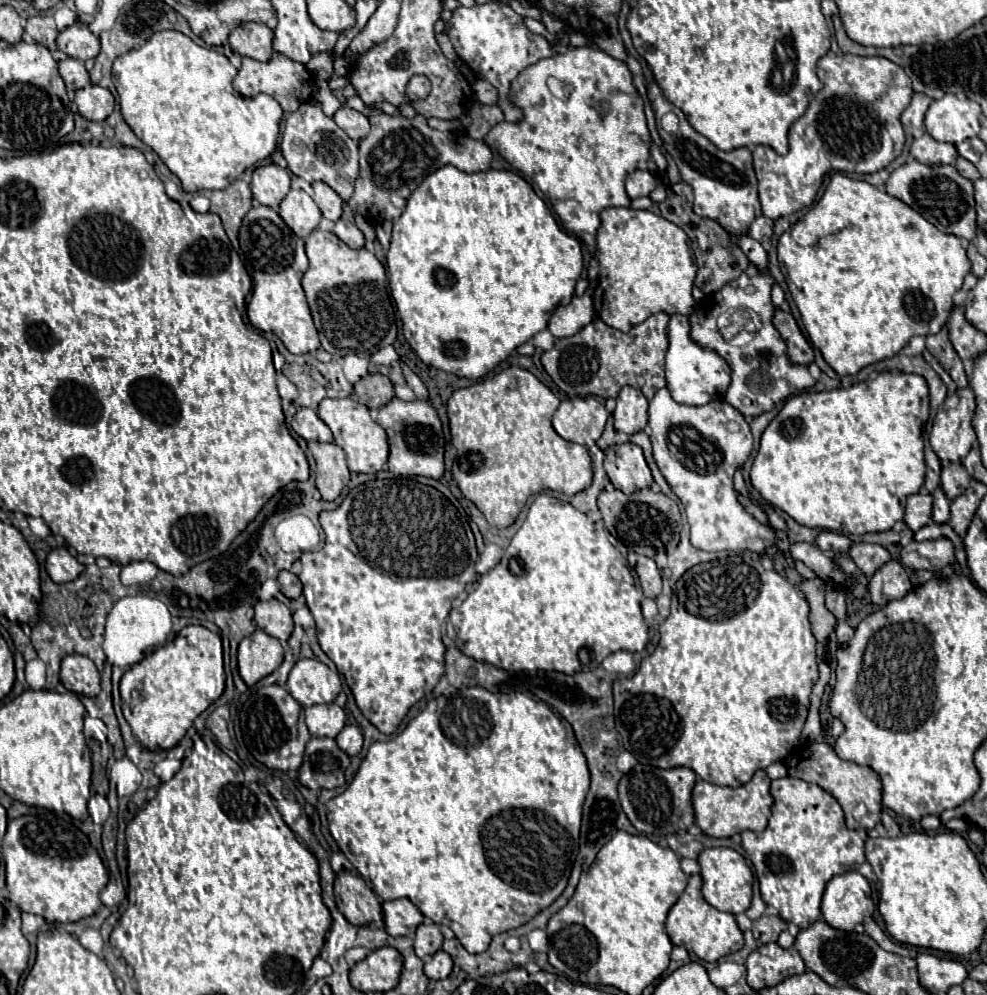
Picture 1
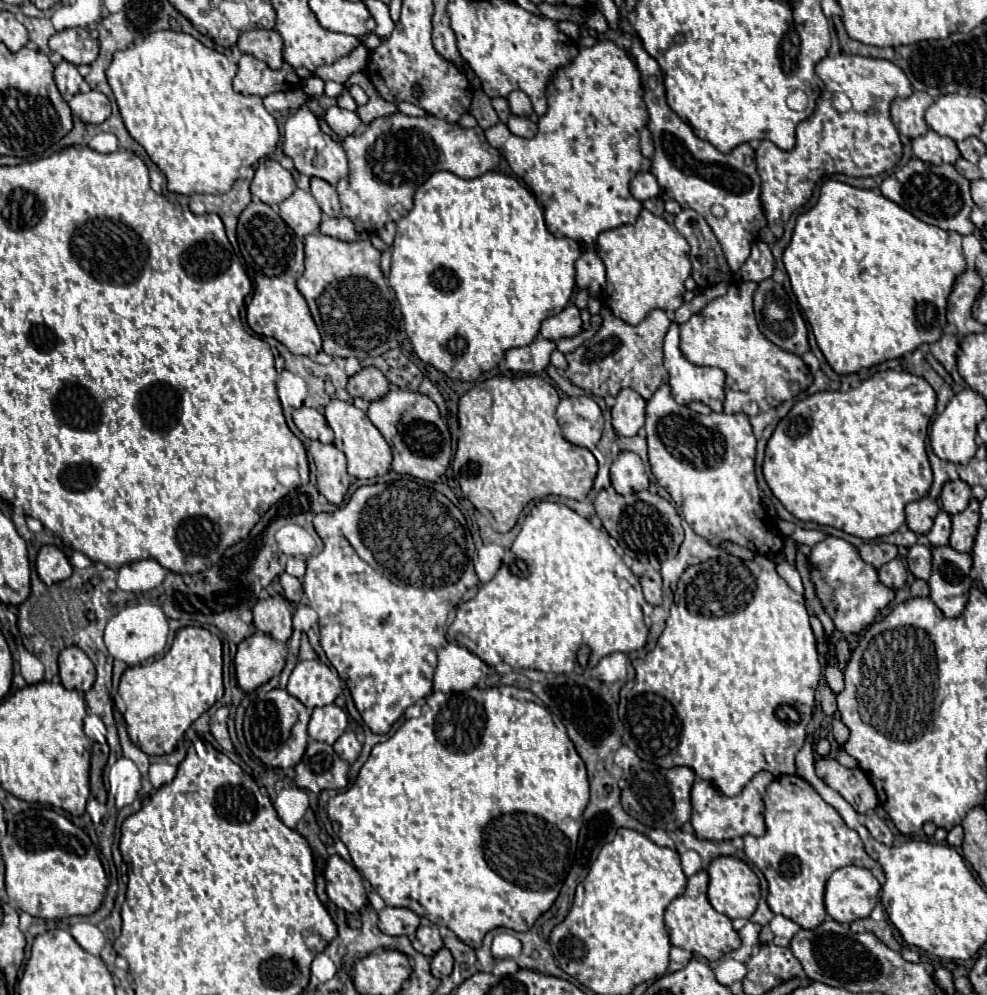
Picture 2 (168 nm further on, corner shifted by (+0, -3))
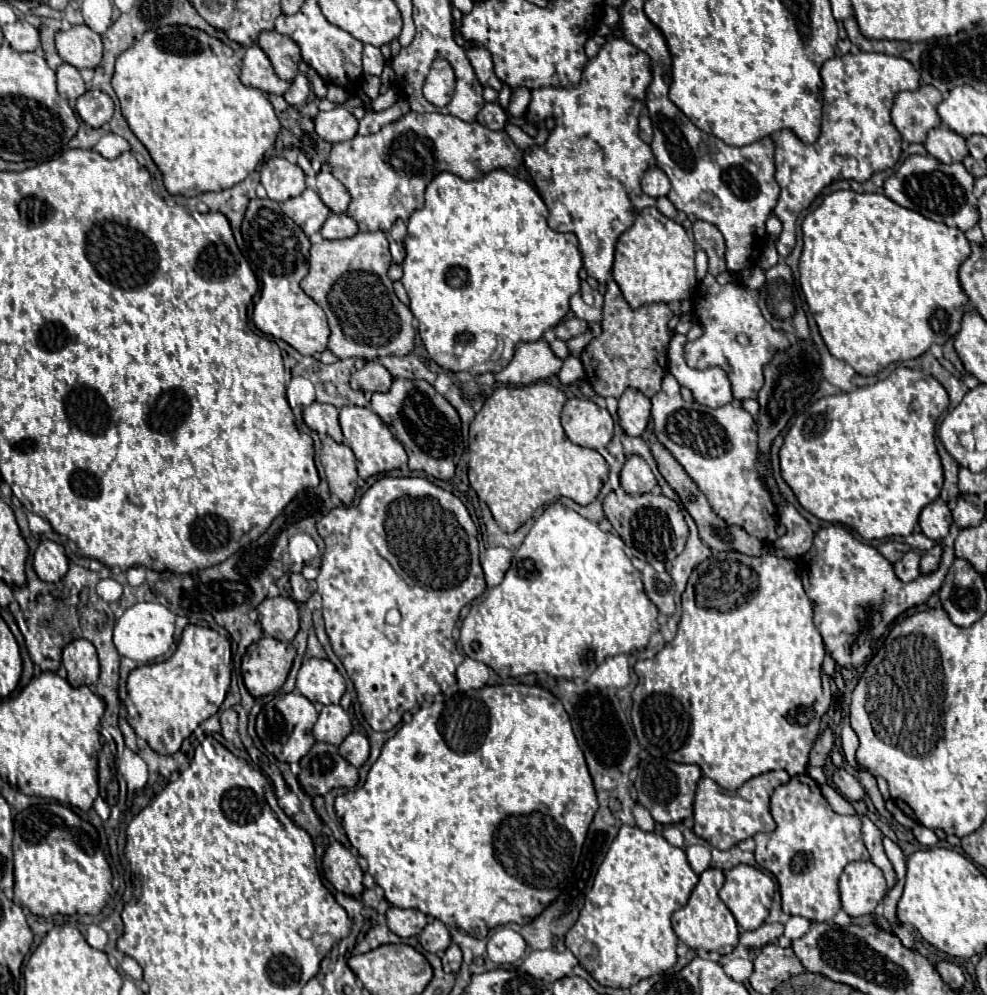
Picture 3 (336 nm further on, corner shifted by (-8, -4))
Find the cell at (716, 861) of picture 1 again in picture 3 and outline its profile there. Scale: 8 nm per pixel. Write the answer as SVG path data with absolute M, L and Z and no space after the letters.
M735 865L725 873L725 885L719 891L739 927L751 931L763 925L773 901L775 883L763 871L751 865Z

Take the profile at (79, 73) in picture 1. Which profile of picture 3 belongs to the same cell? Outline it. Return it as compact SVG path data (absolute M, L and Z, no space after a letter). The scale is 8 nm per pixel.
M63 63L61 67L57 67L57 91L73 107L77 97L81 97L87 91L79 69L75 69L69 63Z

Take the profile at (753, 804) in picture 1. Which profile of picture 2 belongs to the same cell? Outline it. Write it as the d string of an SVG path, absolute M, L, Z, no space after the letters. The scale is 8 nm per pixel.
M759 772L755 774L747 786L733 798L721 794L713 784L705 782L705 780L697 780L691 788L691 806L693 806L693 814L691 814L691 824L695 830L695 836L699 840L733 840L737 836L763 836L765 834L765 822L763 822L763 796L767 790L767 786L773 782L773 774L769 772Z

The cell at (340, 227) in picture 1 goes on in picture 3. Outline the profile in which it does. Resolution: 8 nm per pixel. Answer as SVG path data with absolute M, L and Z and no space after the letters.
M331 213L321 229L323 239L345 239L345 237L353 237L357 233L359 233L357 221L353 217L349 217L347 213L341 213L341 215Z

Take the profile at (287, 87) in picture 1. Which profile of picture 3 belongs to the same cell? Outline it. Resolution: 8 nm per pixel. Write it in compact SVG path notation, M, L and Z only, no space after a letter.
M259 45L247 47L243 59L241 83L245 87L255 87L263 93L273 93L273 95L285 95L285 91L291 87L291 81L283 81L277 77L269 57L261 51Z

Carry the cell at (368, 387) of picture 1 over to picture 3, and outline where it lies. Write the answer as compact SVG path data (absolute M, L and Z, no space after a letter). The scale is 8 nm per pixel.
M367 361L361 369L351 375L351 387L363 393L387 393L393 383L391 373L375 361Z

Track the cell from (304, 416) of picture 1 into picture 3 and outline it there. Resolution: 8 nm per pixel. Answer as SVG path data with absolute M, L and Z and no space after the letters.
M313 403L313 405L305 407L303 419L305 419L305 423L307 423L313 431L317 431L317 433L327 433L327 435L333 437L337 443L343 441L341 427L339 427L339 421L337 421L337 409L335 409L333 405Z

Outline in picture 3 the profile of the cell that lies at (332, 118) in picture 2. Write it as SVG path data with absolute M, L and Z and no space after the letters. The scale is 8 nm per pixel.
M337 107L331 111L321 111L315 117L317 135L329 143L353 139L357 135L357 125L359 125L359 121L355 119L355 115L343 107Z

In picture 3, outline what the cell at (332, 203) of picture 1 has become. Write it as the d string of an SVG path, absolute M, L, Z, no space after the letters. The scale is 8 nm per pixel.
M329 171L317 173L317 189L321 201L333 211L333 213L345 213L349 205L349 191L341 181L337 181Z

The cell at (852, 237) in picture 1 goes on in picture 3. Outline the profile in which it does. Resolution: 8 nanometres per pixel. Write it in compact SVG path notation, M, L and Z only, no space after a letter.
M835 191L823 199L823 203L809 213L803 223L803 253L799 259L799 273L801 273L801 289L805 293L805 301L809 305L811 315L817 321L819 333L829 349L829 353L845 363L849 363L859 375L877 375L883 367L887 367L893 361L907 361L923 355L933 343L943 345L945 341L953 339L961 329L961 317L969 309L969 299L961 291L959 285L959 267L969 257L971 247L961 229L951 229L945 223L935 223L911 209L905 209L897 203L893 203L889 197L879 193L855 193L855 191Z

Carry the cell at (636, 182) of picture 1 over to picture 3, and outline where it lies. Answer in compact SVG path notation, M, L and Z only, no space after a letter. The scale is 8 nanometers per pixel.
M649 169L645 171L643 175L643 181L641 181L641 187L643 187L643 193L647 193L649 197L663 197L669 193L671 189L671 183L667 179L667 175L661 171L661 169Z

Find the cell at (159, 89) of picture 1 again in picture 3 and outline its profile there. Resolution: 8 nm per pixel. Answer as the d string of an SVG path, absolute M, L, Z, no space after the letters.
M161 27L157 31L147 31L143 35L143 39L135 41L127 51L123 51L119 57L117 57L117 63L115 63L115 75L112 77L112 87L119 97L119 103L121 103L121 111L123 111L123 117L127 119L131 131L135 133L135 137L147 147L151 159L155 161L155 165L159 167L159 171L163 173L163 185L165 189L171 193L171 195L183 195L183 197L195 197L195 195L201 195L201 193L209 193L209 191L223 191L223 189L229 189L237 183L241 183L249 173L255 171L255 167L263 161L265 157L265 151L269 151L279 133L281 133L281 123L275 115L275 109L271 105L271 101L267 99L267 95L259 89L247 89L241 81L239 81L239 75L241 75L241 59L233 53L231 47L227 47L225 43L221 43L219 39L213 39L209 37L205 31L199 31L199 29L193 29L193 27Z

